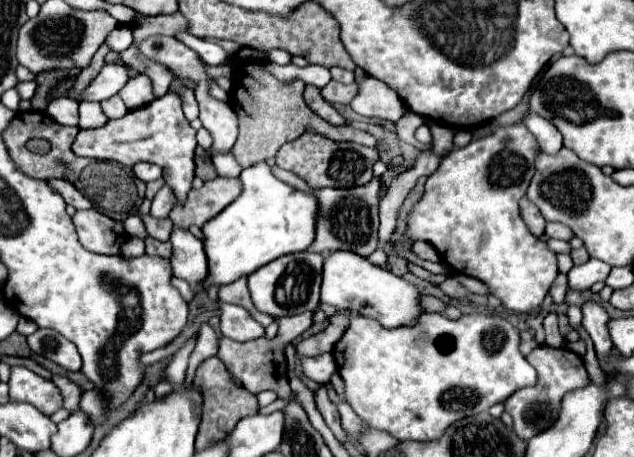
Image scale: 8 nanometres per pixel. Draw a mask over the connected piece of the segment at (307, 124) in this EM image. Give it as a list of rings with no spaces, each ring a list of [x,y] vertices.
[[[243,62],[241,66],[237,64],[233,72],[233,84],[235,88],[235,100],[229,102],[237,114],[239,120],[239,138],[233,146],[233,156],[241,164],[241,168],[249,168],[257,162],[267,162],[275,158],[277,150],[295,138],[299,138],[305,128],[313,128],[319,134],[325,134],[327,138],[333,140],[347,140],[347,142],[357,142],[365,146],[375,146],[377,140],[363,130],[355,130],[351,124],[341,124],[333,126],[327,124],[323,118],[319,118],[303,100],[303,80],[291,80],[291,82],[281,82],[277,80],[267,68],[267,62]]]

